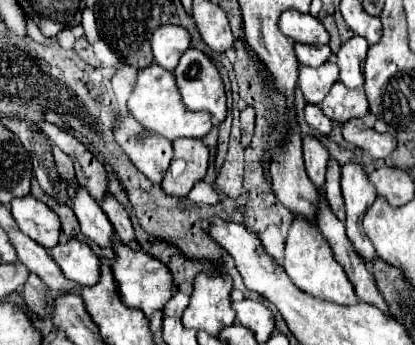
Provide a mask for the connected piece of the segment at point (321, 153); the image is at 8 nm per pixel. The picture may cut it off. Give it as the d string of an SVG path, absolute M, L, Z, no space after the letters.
M305 136L303 138L303 158L305 158L307 176L311 178L311 182L317 188L323 188L327 160L329 160L327 148L315 136Z

